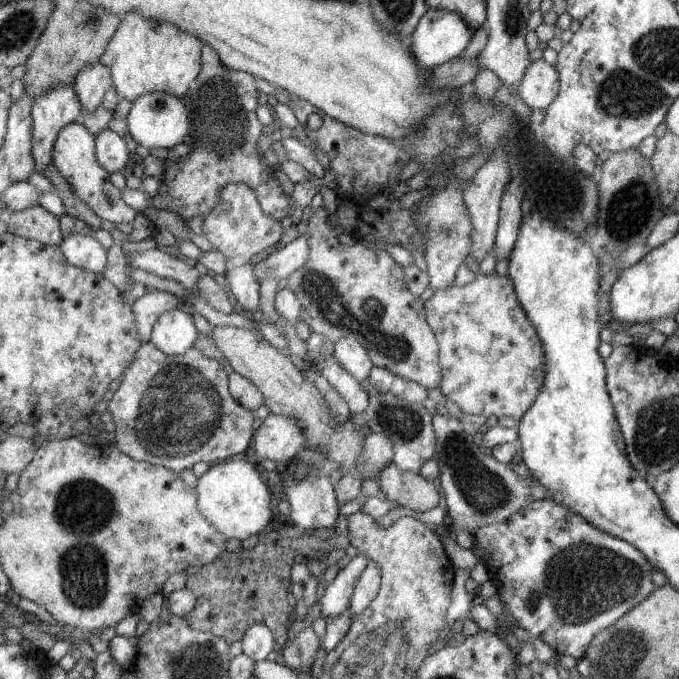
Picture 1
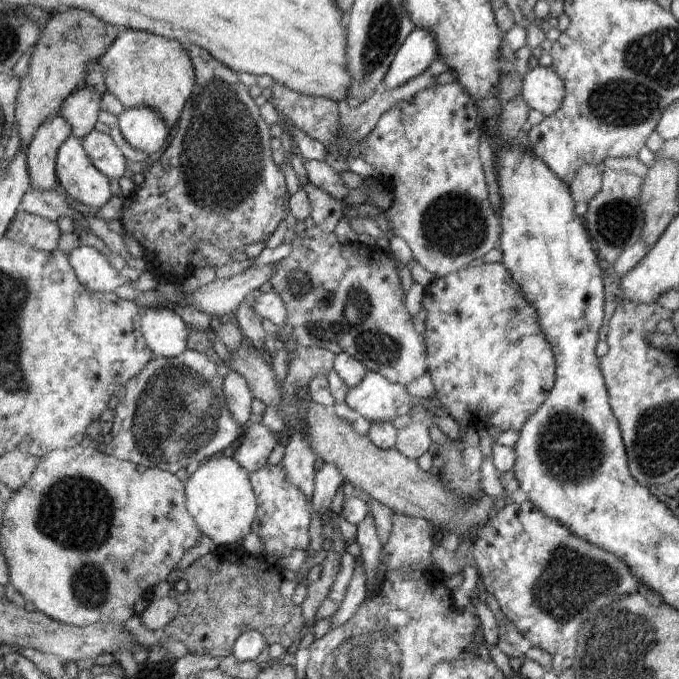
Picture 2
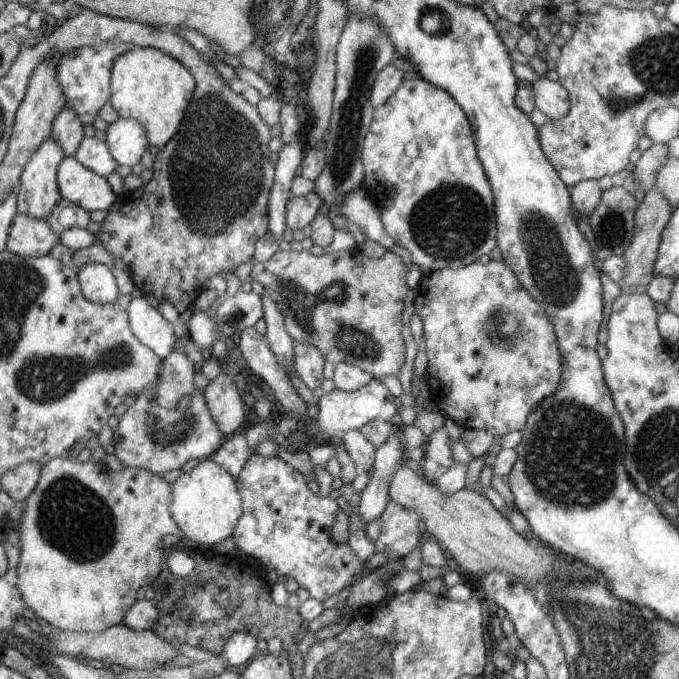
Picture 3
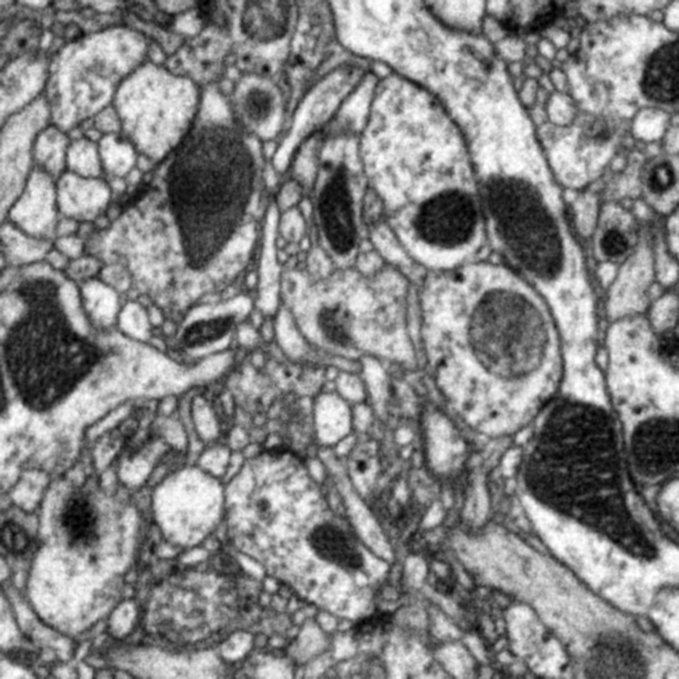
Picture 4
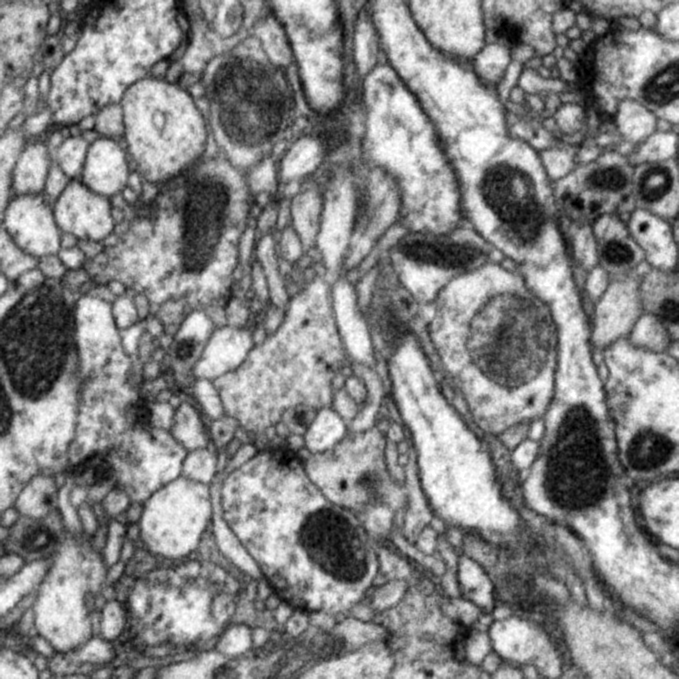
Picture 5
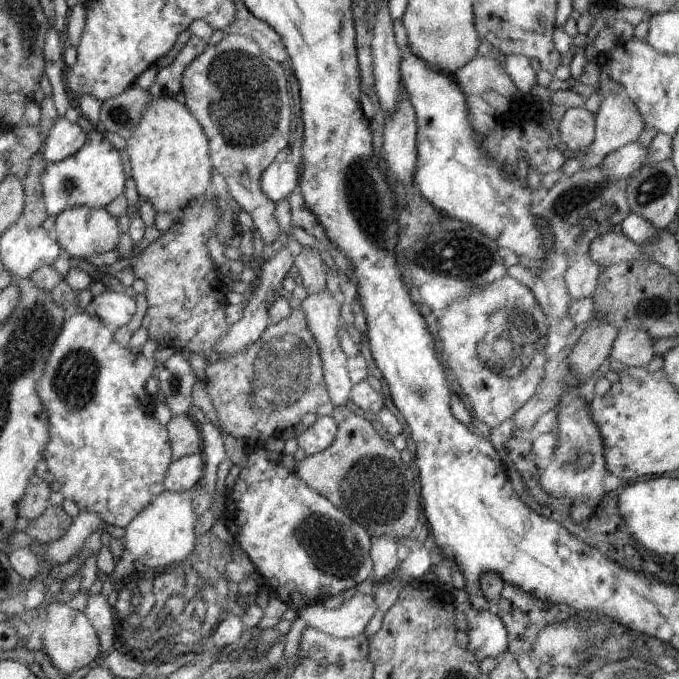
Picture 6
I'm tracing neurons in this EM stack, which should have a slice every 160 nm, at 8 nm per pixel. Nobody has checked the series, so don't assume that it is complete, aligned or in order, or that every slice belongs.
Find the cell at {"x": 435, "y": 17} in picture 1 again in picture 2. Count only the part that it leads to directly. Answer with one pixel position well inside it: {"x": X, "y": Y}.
{"x": 419, "y": 51}

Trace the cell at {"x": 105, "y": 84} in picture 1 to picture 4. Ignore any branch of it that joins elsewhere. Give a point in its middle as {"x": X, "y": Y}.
{"x": 50, "y": 149}

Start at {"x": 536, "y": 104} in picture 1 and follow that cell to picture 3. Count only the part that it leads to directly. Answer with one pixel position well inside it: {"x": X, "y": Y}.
{"x": 551, "y": 98}

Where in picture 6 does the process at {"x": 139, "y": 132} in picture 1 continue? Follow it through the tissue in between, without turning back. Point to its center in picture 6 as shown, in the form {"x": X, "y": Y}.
{"x": 92, "y": 177}

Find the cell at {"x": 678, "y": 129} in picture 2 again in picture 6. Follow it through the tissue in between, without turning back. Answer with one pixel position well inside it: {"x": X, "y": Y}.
{"x": 618, "y": 121}

